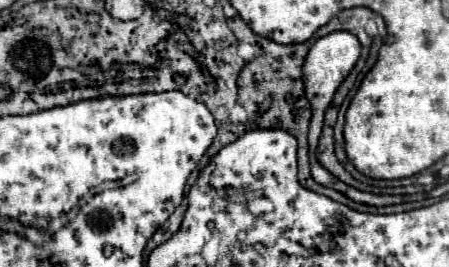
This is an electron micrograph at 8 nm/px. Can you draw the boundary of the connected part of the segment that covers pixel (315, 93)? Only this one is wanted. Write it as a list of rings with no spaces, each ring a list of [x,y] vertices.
[[[332,32],[320,40],[316,40],[316,44],[310,48],[302,74],[304,74],[304,86],[306,86],[306,98],[312,104],[312,120],[310,120],[310,134],[308,134],[308,142],[310,142],[310,166],[312,166],[312,178],[326,186],[326,188],[334,188],[336,178],[316,160],[316,146],[318,146],[318,138],[322,132],[322,120],[324,120],[324,110],[330,106],[334,92],[338,90],[338,86],[342,84],[342,80],[350,74],[350,70],[354,68],[356,60],[360,56],[360,42],[352,32]]]

